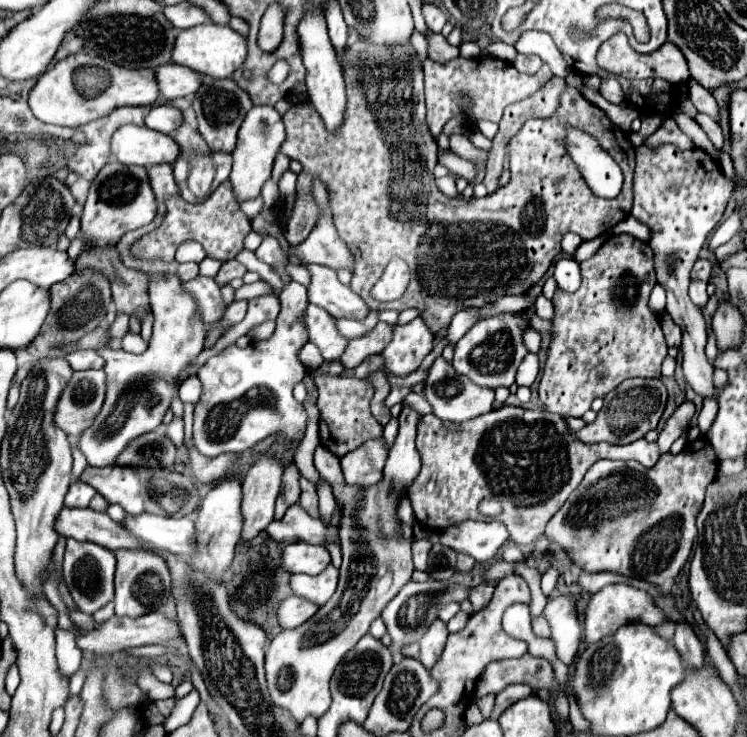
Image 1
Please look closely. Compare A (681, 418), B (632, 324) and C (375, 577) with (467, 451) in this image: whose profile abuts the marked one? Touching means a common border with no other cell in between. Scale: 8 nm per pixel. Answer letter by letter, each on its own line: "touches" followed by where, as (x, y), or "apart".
A: touches (659, 447)
B: touches (552, 411)
C: touches (418, 454)

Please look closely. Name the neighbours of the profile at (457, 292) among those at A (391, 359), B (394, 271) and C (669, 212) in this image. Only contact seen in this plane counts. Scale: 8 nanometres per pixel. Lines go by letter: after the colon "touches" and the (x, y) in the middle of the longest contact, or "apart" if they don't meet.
A: touches (427, 327)
B: touches (382, 274)
C: touches (632, 181)

